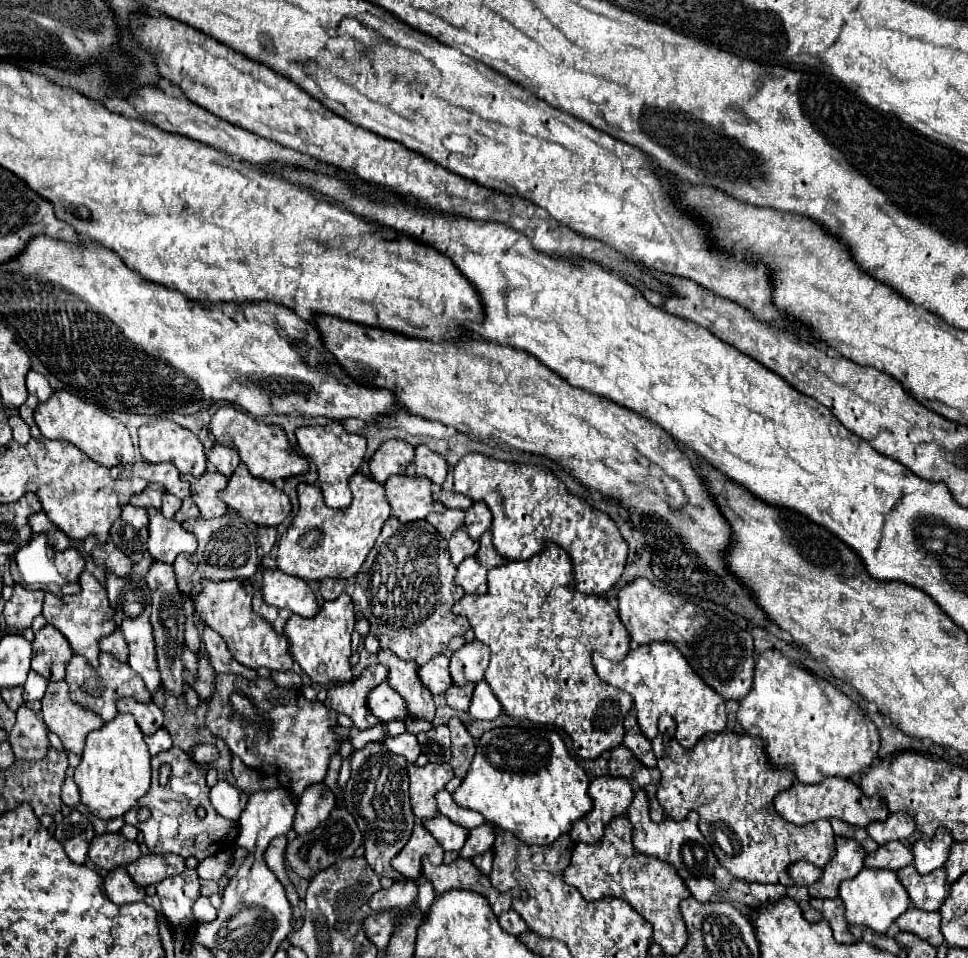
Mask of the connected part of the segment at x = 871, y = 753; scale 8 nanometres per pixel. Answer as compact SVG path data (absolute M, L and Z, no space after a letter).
M769 649L759 653L755 663L753 687L745 699L739 701L737 721L741 727L767 743L767 753L777 767L791 767L801 783L819 783L825 777L851 777L853 773L863 773L877 759L879 751L879 731L871 719L839 689L833 685L823 685L807 669L791 663L783 653Z

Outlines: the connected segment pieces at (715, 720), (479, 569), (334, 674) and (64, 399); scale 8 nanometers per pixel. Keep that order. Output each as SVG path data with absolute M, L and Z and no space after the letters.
M655 641L653 645L639 645L631 649L629 655L619 663L611 663L595 651L593 665L603 681L627 691L633 697L637 721L647 739L657 737L657 723L663 713L671 713L677 721L675 737L685 749L693 749L701 737L709 733L721 733L725 729L725 699L689 667L675 645L661 641Z
M467 557L455 573L455 583L465 589L465 593L487 593L487 567L475 557Z
M343 593L339 595L335 601L327 601L319 613L311 619L301 619L297 615L293 615L287 623L283 633L289 639L289 651L295 659L295 663L299 663L299 667L303 669L305 675L309 675L309 679L313 683L331 683L331 681L339 681L339 683L349 683L353 679L351 673L351 633L355 627L355 613L353 613L353 603L349 601L349 595Z
M65 389L55 391L45 403L37 405L35 423L47 439L65 439L103 467L115 467L133 461L133 441L129 429L97 405L83 401Z

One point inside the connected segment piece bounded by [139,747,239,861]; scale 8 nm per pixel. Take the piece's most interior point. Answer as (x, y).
(173, 827)

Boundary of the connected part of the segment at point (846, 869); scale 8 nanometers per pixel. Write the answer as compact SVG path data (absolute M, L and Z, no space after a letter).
M837 837L835 839L835 857L823 867L823 877L813 889L809 889L811 897L819 899L833 899L837 897L839 883L845 879L851 879L863 869L865 851L863 845L855 839Z

